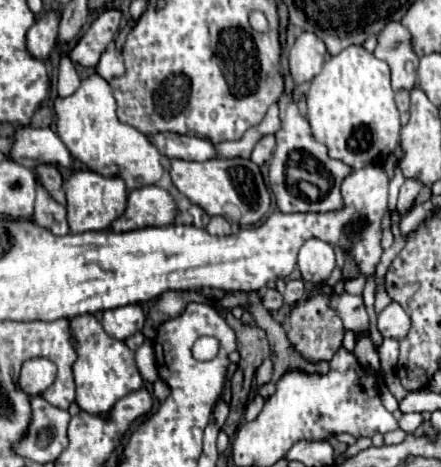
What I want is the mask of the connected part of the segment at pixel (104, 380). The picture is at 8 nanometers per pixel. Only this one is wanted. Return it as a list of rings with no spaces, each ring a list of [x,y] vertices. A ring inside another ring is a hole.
[[[93,315],[73,317],[71,329],[73,329],[75,347],[79,353],[77,361],[73,363],[73,375],[75,375],[75,385],[77,385],[75,403],[89,415],[109,417],[111,409],[115,407],[119,399],[123,399],[125,395],[133,391],[139,391],[145,383],[135,365],[135,353],[123,341],[111,339],[103,331],[103,325]]]

